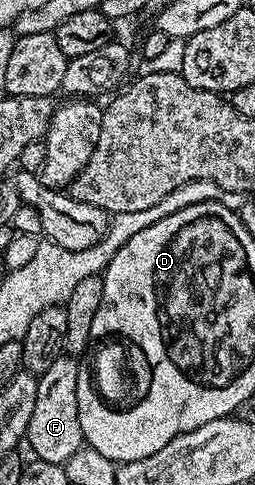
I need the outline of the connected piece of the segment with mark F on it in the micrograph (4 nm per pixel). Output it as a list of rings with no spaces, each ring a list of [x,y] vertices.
[[[61,355],[47,368],[46,372],[39,374],[36,386],[38,395],[34,399],[34,412],[30,414],[30,423],[26,434],[26,445],[32,448],[31,456],[37,461],[58,463],[64,465],[85,444],[82,423],[78,419],[78,375],[81,362],[75,356]]]

